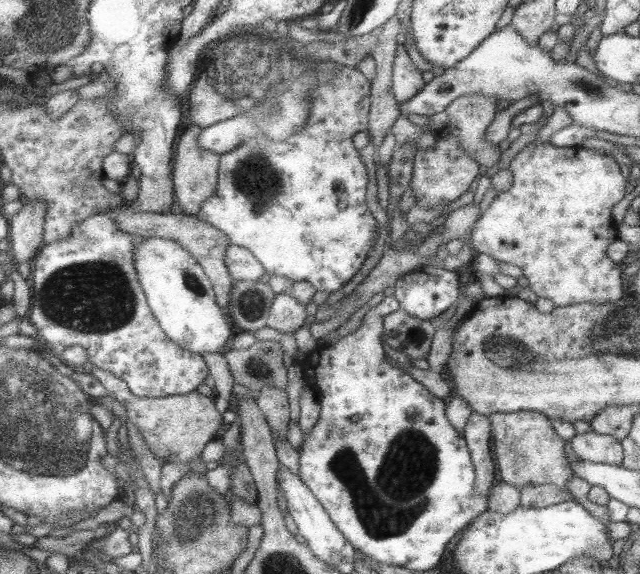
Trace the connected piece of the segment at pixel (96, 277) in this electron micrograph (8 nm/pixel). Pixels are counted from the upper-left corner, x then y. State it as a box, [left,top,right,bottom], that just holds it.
[30,211,210,398]

